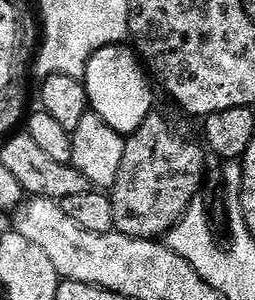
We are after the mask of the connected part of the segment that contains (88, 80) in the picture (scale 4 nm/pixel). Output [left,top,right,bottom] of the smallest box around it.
[82,44,154,135]

